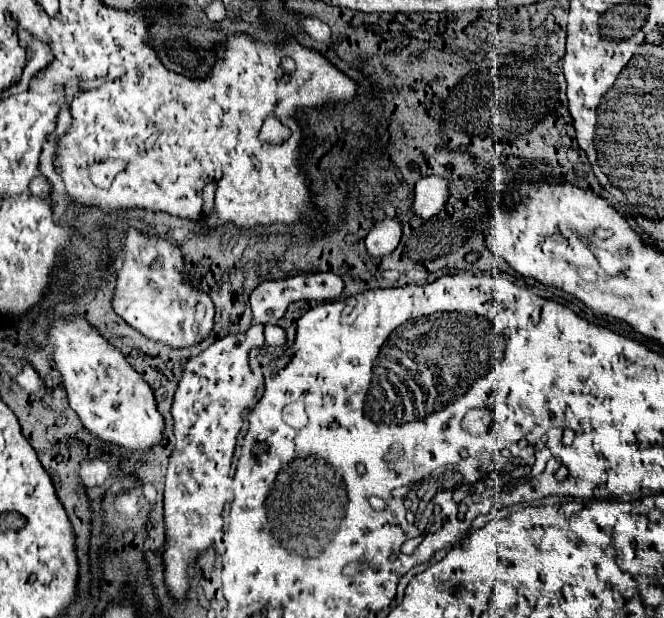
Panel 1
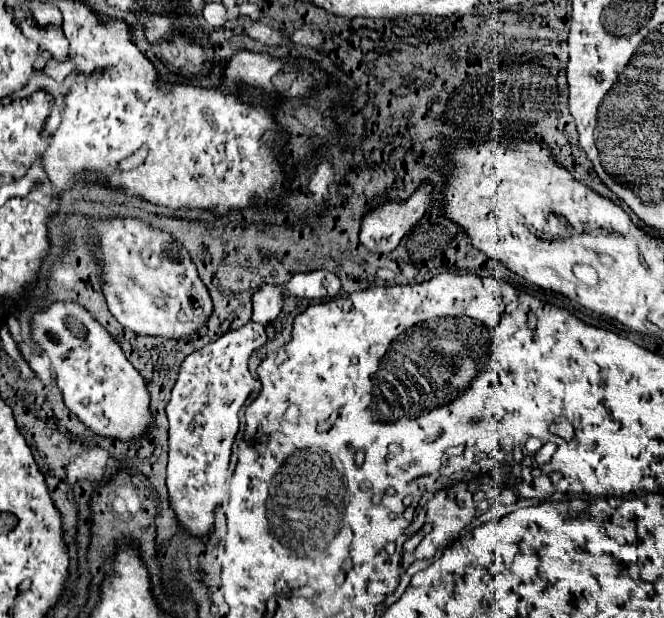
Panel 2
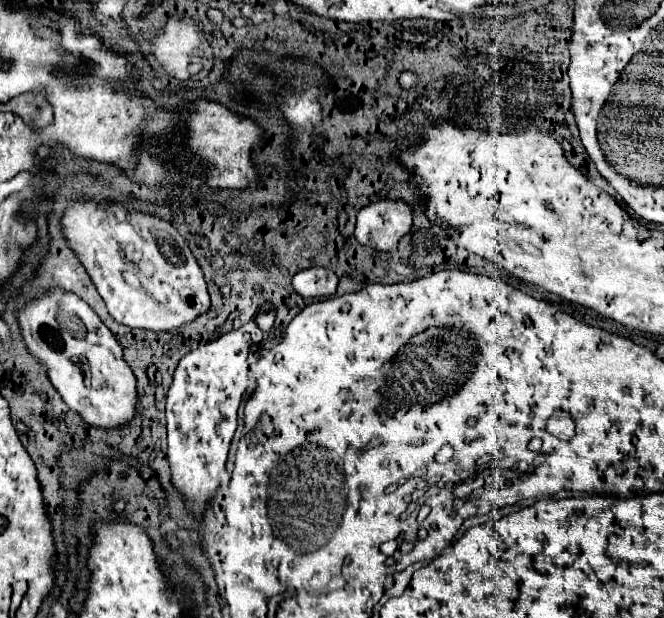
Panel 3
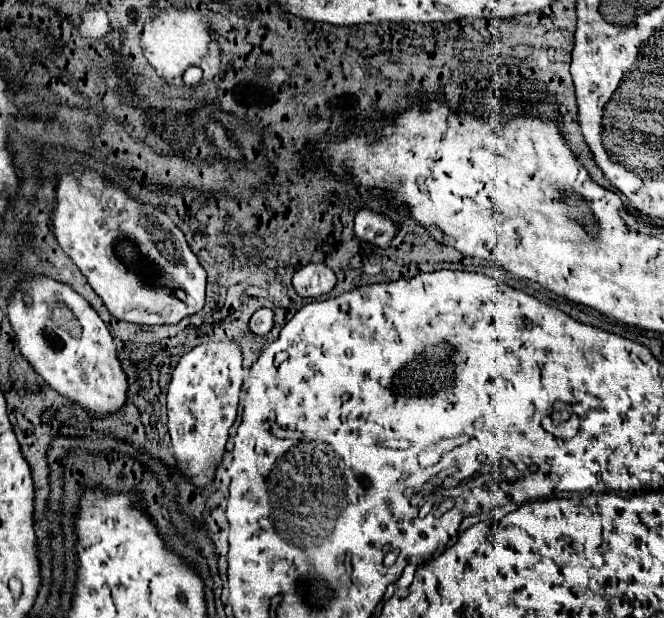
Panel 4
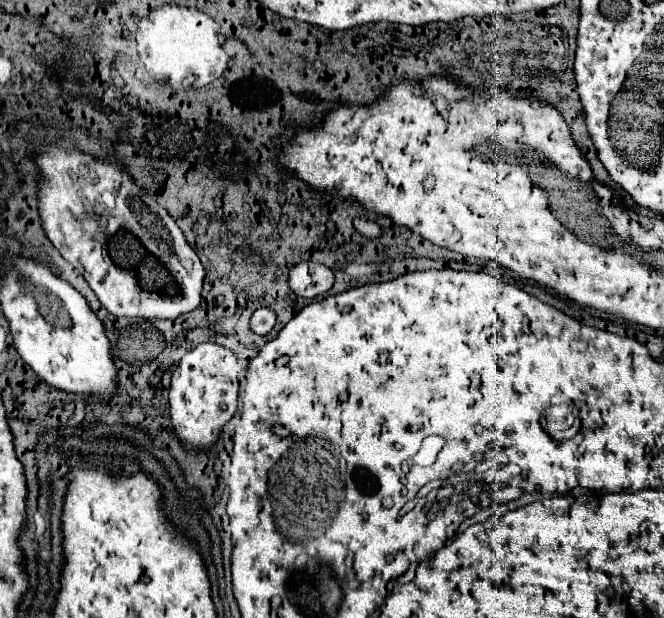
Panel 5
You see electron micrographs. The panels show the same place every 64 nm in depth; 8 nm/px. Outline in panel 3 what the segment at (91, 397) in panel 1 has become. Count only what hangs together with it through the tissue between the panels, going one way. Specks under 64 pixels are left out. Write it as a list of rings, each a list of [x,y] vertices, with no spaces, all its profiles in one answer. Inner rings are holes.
[[[50,288],[16,312],[28,352],[46,368],[48,380],[88,424],[118,428],[136,412],[136,378],[122,358],[122,348],[98,314],[76,294]]]

